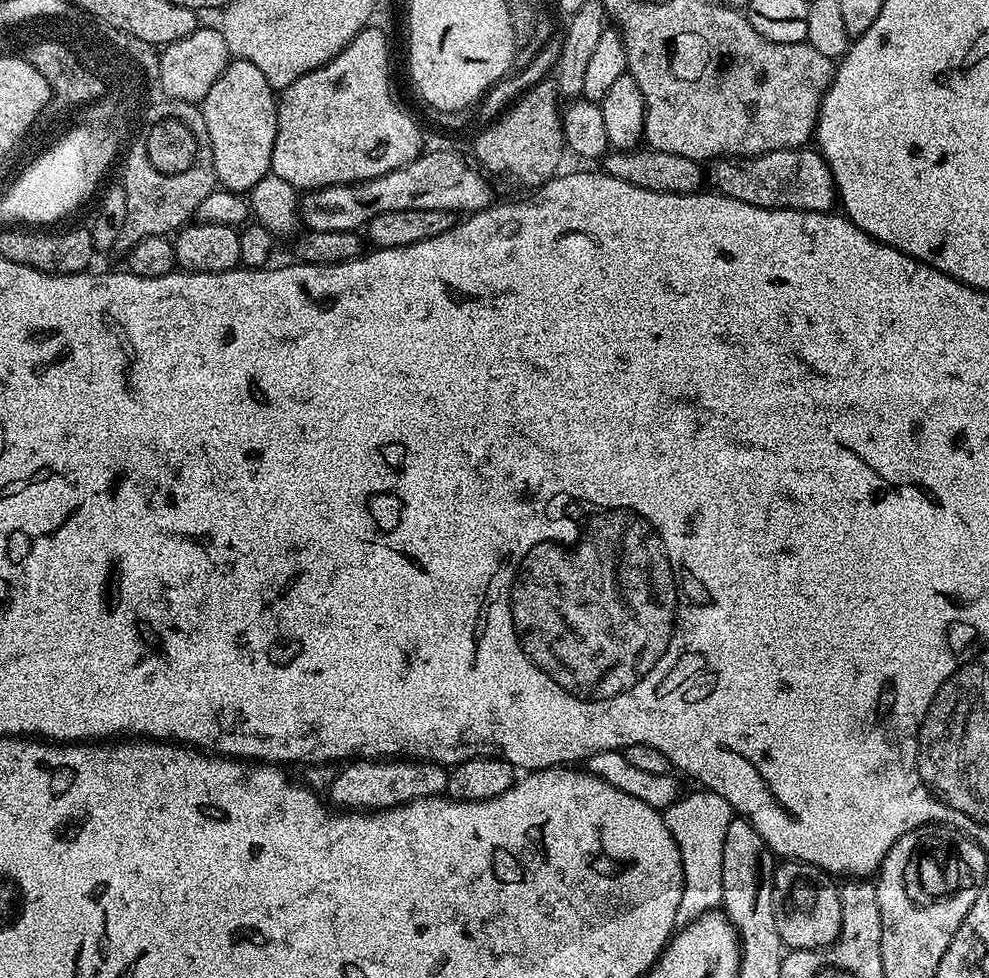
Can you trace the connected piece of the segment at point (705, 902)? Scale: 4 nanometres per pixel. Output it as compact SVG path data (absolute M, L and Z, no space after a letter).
M695 790L681 795L662 812L666 826L680 851L684 889L682 902L678 902L677 925L697 920L702 914L715 912L724 903L722 890L722 842L726 842L726 826L734 819L730 802L707 790Z

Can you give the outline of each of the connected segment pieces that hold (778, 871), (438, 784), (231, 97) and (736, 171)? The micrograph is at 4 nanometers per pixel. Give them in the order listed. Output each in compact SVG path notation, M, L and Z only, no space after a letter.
M784 860L775 865L772 874L772 897L774 918L778 922L778 934L785 949L826 948L840 936L840 888L829 873L800 860Z
M389 758L386 760L353 759L345 763L344 768L332 780L328 788L327 799L340 810L363 810L369 814L385 808L397 808L415 800L428 800L431 796L441 795L448 787L449 769L442 764L430 764L427 760L410 760L407 758Z
M239 58L229 59L226 70L210 86L210 94L199 105L200 113L204 115L206 130L210 134L210 146L214 154L214 170L221 189L241 194L251 193L252 187L272 171L272 155L274 154L274 138L278 134L278 96L272 83L254 66L254 62L246 62Z
M812 146L774 150L761 156L722 156L711 161L709 168L712 169L707 169L707 183L719 195L759 208L796 208L800 212L831 213L838 204L830 166Z

